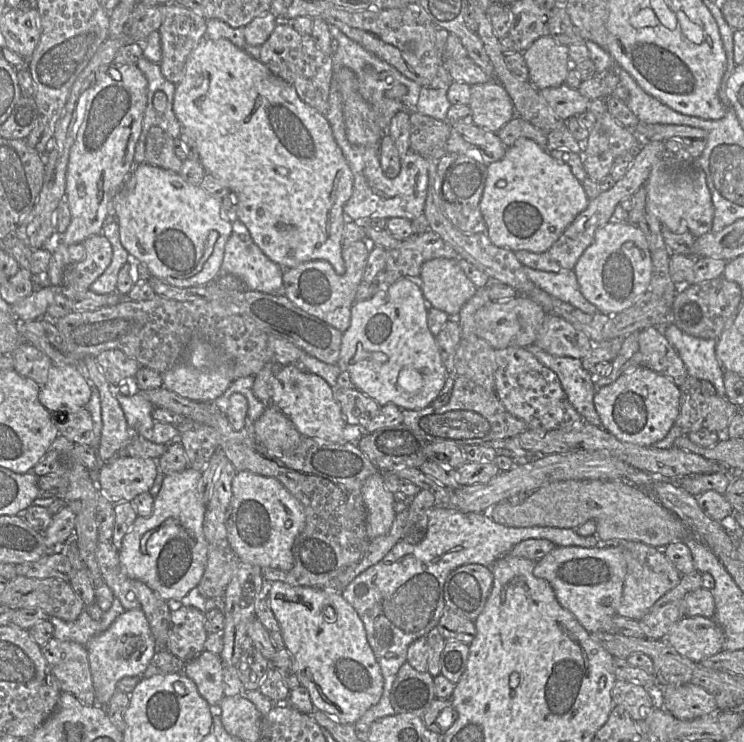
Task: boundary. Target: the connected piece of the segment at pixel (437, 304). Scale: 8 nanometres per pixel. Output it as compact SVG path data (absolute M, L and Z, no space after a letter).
M436 258L425 262L419 276L420 287L429 306L457 318L478 288L467 278L457 260Z

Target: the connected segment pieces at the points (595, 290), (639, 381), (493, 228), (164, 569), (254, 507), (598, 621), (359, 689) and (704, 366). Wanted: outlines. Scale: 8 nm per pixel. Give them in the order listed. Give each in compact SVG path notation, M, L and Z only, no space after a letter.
M609 221L595 232L593 242L583 252L573 271L581 293L596 306L600 313L611 317L611 315L622 312L631 307L649 289L652 261L646 237L637 225Z
M639 366L623 373L613 383L600 387L594 405L601 427L618 440L651 447L662 440L672 428L680 410L680 387L669 378Z
M519 138L515 143L506 149L503 158L487 166L487 179L485 188L480 201L480 210L487 225L487 232L491 242L501 248L511 250L512 252L525 250L533 253L543 253L547 251L557 239L563 234L565 229L575 219L575 217L584 211L589 203L581 182L572 174L570 167L554 159L547 149L539 146L536 142L528 138Z
M188 466L180 472L166 474L159 493L154 498L150 516L137 516L122 540L118 557L126 575L146 584L164 601L181 603L196 588L203 576L207 561L207 541L204 535L204 519L207 506L200 499L202 472Z
M237 472L227 509L227 537L241 563L289 571L294 566L293 546L306 524L304 506L274 477Z
M618 544L592 548L556 546L535 562L533 574L546 580L559 604L568 610L589 633L612 633L612 618L620 604L627 564Z
M275 581L272 583L267 583L266 591L269 598L270 608L279 622L280 632L282 634L285 647L292 657L294 671L298 676L301 686L304 686L309 691L310 698L315 707L315 710L324 712L339 723L354 725L355 722L359 720L367 710L380 701L380 698L383 694L384 685L384 679L379 663L377 662L376 657L368 643L364 624L358 616L357 612L343 598L342 594L333 590L325 590L323 588L314 588L308 586L291 586L283 582Z
M674 323L663 329L663 335L676 349L684 362L687 373L700 381L713 384L716 395L726 398L724 370L716 357L717 339L703 339L686 334Z

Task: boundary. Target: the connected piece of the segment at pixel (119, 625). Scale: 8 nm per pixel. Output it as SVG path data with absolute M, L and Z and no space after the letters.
M133 609L120 614L108 629L91 638L86 649L96 705L106 707L122 678L144 673L157 651L157 646L144 612Z

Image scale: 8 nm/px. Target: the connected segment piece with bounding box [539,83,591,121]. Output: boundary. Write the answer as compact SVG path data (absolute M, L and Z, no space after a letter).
M563 83L559 87L549 87L539 90L541 96L562 121L578 116L588 109L590 99L580 94L577 89Z

